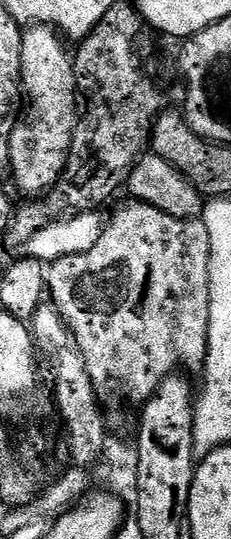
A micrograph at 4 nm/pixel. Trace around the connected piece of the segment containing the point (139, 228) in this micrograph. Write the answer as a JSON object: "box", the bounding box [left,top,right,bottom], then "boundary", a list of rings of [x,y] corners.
{"box":[46,200,210,408],"boundary":[[[128,200],[125,206],[120,206],[113,212],[112,219],[109,217],[105,221],[102,236],[98,236],[94,248],[90,248],[88,252],[66,256],[47,267],[46,294],[50,305],[68,325],[68,330],[80,349],[80,355],[84,357],[86,372],[90,372],[90,380],[94,384],[100,405],[108,408],[112,401],[120,402],[123,398],[128,402],[143,404],[156,391],[158,384],[166,380],[166,376],[177,372],[199,375],[203,371],[210,324],[210,232],[206,232],[206,224],[200,218],[175,218],[145,202]]]}

